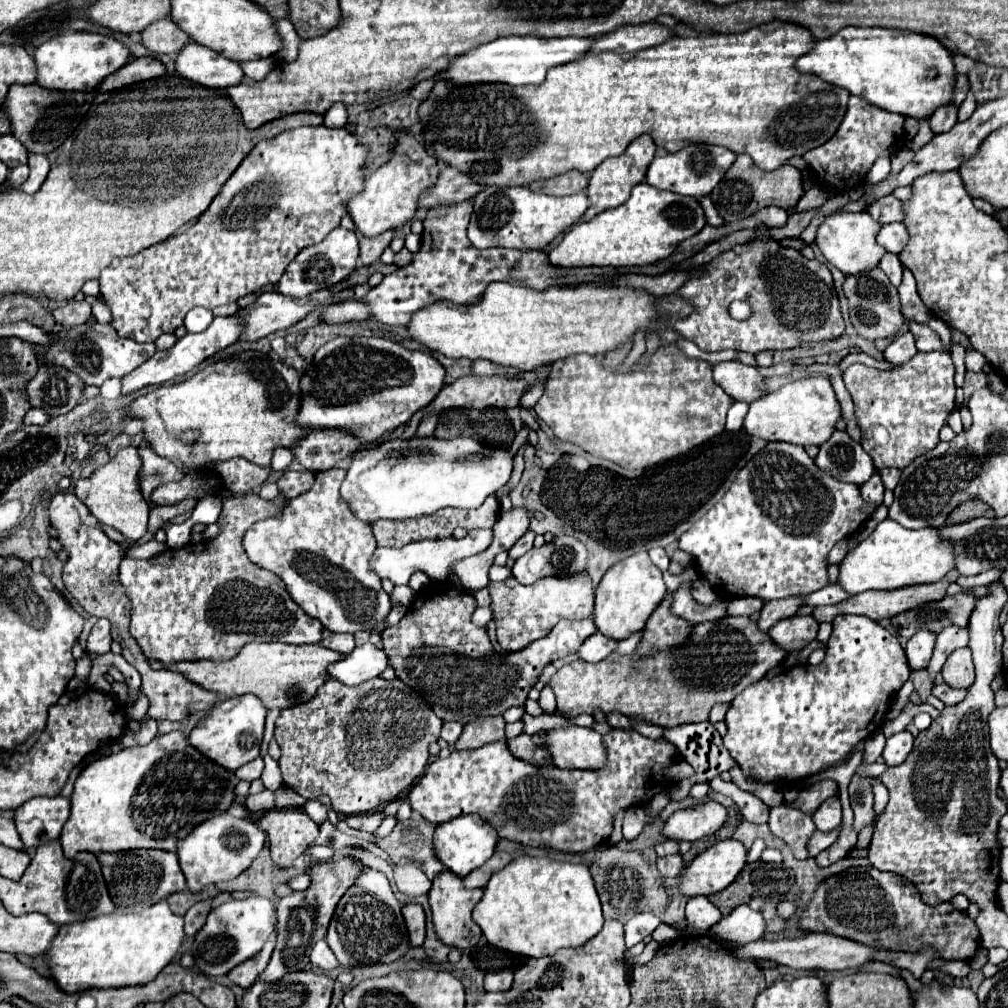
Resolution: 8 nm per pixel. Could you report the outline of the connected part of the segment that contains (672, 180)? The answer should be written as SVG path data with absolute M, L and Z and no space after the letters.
M692 143L692 145L686 145L684 149L680 149L676 153L656 157L648 167L646 183L650 183L656 189L674 191L674 193L680 193L680 195L702 197L702 195L708 195L718 185L718 181L722 179L726 169L734 163L734 159L736 159L736 153L732 153L726 147Z

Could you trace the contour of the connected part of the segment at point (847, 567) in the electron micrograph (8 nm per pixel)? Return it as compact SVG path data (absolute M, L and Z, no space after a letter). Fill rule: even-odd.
M892 519L878 523L874 533L860 541L840 563L838 585L856 595L868 589L900 589L908 585L922 585L940 581L954 567L952 543L942 541L936 529L906 529Z

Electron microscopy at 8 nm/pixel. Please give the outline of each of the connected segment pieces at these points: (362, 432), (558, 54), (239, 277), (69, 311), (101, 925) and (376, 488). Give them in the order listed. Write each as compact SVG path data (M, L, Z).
M336 337L316 351L300 379L300 411L296 415L296 425L302 429L342 429L360 439L360 443L370 445L384 433L408 423L416 411L424 409L438 395L442 385L444 367L428 353L408 351L384 337Z
M500 37L474 51L454 59L450 67L440 75L454 85L460 83L508 83L508 85L540 85L546 79L550 67L570 63L590 51L596 37L564 37L564 39L542 39L542 37Z
M326 125L298 127L260 141L192 227L132 257L114 259L110 267L102 271L100 295L112 311L112 327L120 337L150 343L162 333L174 333L174 329L182 325L184 315L196 305L214 309L238 301L268 283L278 283L298 251L322 241L340 225L340 219L346 215L344 203L362 191L364 175L360 169L364 163L366 147L346 129L330 129Z
M70 301L62 307L56 307L52 311L54 319L58 325L62 327L74 327L74 325L82 325L86 323L90 317L92 317L92 311L90 311L90 305L86 301L78 303L78 301Z
M158 901L142 913L110 913L98 915L94 919L62 925L58 937L48 949L48 965L58 987L66 993L78 993L86 989L106 989L106 987L132 987L150 983L172 959L184 943L184 917L170 911L166 901Z
M394 437L368 449L360 447L350 457L350 467L340 487L350 511L366 523L378 519L406 521L430 515L442 507L476 509L488 495L508 483L512 455L504 449L490 449L470 437Z

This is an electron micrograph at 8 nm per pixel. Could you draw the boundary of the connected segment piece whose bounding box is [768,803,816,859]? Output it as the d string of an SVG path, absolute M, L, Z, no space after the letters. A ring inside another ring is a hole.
M782 803L782 805L776 805L770 809L768 827L776 837L784 839L792 847L792 851L798 859L808 857L806 841L816 829L810 815L794 809L790 803Z

